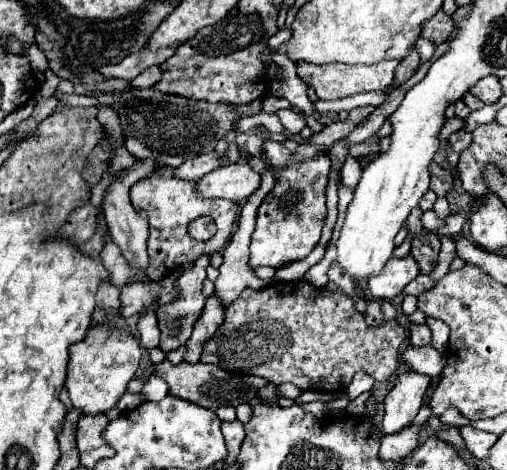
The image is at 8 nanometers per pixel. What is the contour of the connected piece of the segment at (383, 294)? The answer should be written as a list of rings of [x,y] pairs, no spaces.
[[[413,256],[403,260],[391,258],[385,264],[385,270],[377,278],[367,280],[367,294],[373,300],[391,300],[403,292],[407,282],[411,282],[419,274],[419,266]]]

